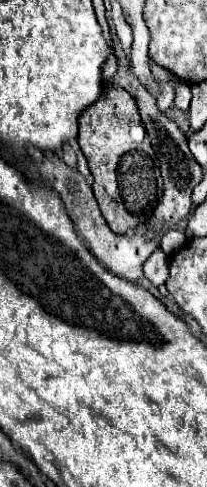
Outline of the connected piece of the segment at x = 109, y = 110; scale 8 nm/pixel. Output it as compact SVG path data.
M105 83L101 97L79 117L77 141L87 157L91 175L95 179L95 199L111 231L125 235L137 229L139 223L147 223L153 217L159 195L163 193L163 179L159 161L145 133L133 97L113 83Z

